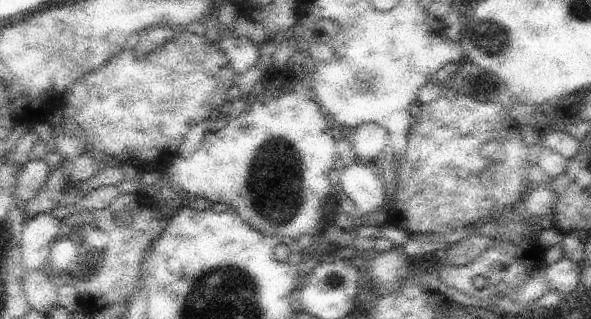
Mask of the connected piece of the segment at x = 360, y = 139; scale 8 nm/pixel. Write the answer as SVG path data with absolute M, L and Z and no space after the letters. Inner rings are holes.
M372 121L353 130L349 137L358 163L378 162L382 150L389 142L388 131Z

